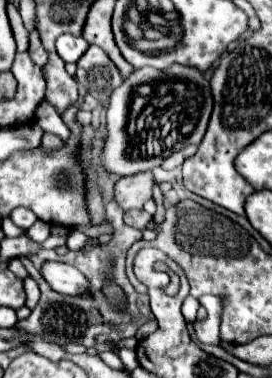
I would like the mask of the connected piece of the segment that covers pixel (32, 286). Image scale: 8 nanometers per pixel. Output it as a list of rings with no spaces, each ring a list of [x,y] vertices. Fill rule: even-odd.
[[[28,275],[26,279],[24,279],[24,287],[26,287],[26,307],[34,307],[36,303],[38,303],[38,299],[40,299],[40,289],[38,289],[38,283]]]

